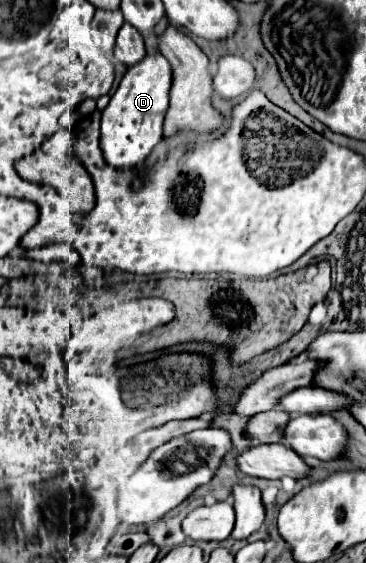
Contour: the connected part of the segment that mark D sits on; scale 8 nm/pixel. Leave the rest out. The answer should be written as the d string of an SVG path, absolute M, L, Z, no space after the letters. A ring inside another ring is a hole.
M145 56L139 64L131 66L117 92L109 100L101 116L101 150L107 154L107 164L115 170L131 170L145 162L155 144L161 140L163 118L169 108L171 66L165 56Z

